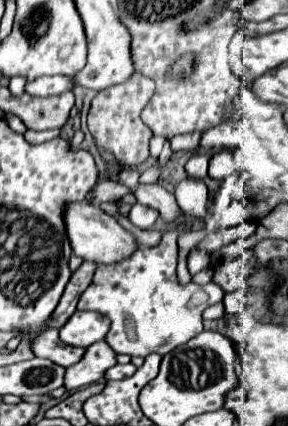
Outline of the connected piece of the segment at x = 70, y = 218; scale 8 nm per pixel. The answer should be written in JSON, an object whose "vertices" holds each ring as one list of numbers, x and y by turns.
{"vertices":[[87,201,71,203,65,213,65,223,67,223,67,233,73,245,73,253,85,261,93,261,99,265,115,265,129,259,141,247,135,235,125,231,113,215,101,211,99,207]]}

